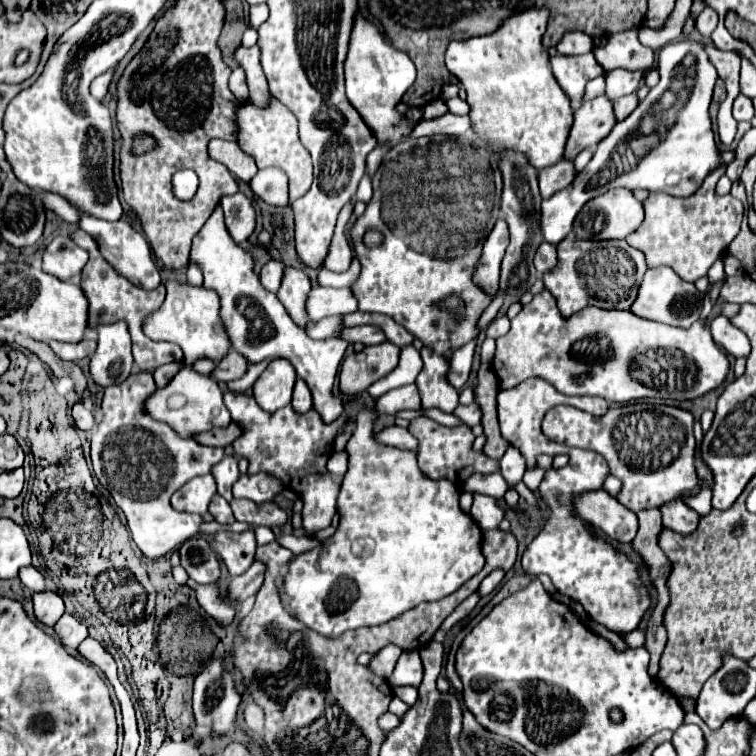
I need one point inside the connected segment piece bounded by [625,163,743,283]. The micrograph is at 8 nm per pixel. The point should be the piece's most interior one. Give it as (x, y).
(689, 234)

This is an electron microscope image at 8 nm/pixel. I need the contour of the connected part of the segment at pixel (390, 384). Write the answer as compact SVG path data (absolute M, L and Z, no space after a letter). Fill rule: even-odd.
M405 345L401 349L401 357L399 357L397 367L391 373L387 373L383 379L375 381L367 391L373 397L381 397L383 393L387 393L391 389L397 389L397 387L415 383L415 377L419 375L421 367L423 367L423 363L421 363L419 351L413 345Z

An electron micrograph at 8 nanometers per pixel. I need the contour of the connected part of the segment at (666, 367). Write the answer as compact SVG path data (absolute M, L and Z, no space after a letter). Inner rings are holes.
M543 289L533 297L531 303L523 305L517 317L511 319L509 333L497 339L493 369L499 379L501 391L517 385L519 379L523 381L529 377L541 377L565 395L599 395L607 401L617 403L625 403L639 397L663 397L685 401L721 387L729 373L729 361L725 353L713 343L709 329L701 321L693 323L689 329L679 329L641 319L631 311L605 311L599 307L585 307L567 319L559 313L553 295L547 289ZM583 339L609 339L609 347L603 353L599 353L599 357L593 363L587 363L573 353L573 345Z

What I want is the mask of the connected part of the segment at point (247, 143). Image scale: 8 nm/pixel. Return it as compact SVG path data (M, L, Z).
M269 95L269 103L265 107L257 107L249 101L239 105L239 109L237 109L237 143L241 145L241 149L245 153L249 153L255 159L259 169L273 165L273 167L279 167L287 173L287 177L289 177L289 205L309 191L311 179L313 179L309 151L299 141L295 115L283 103L279 103L273 95Z

